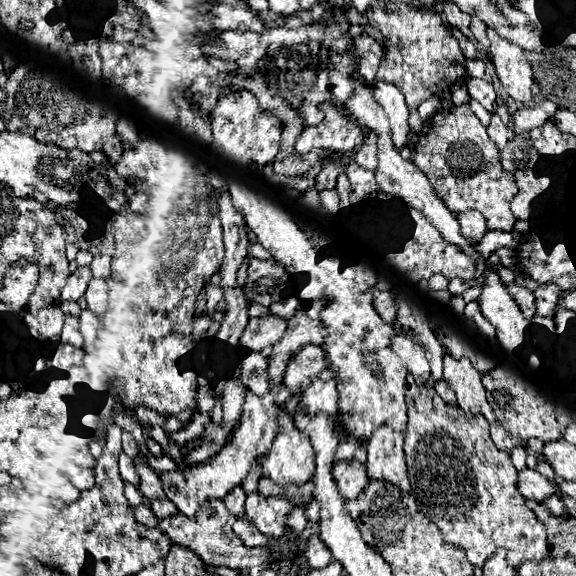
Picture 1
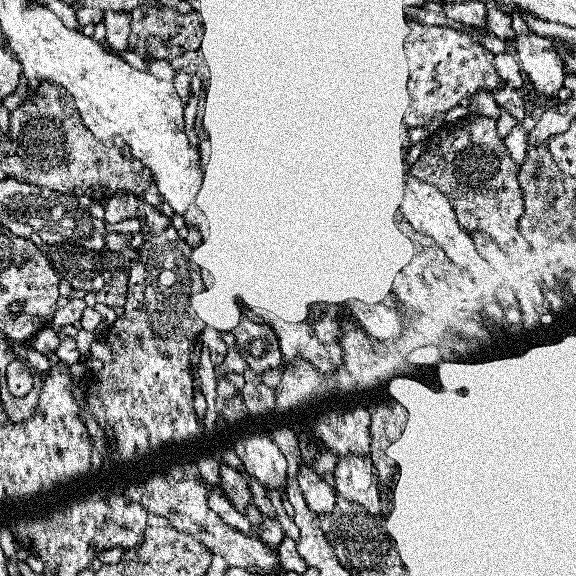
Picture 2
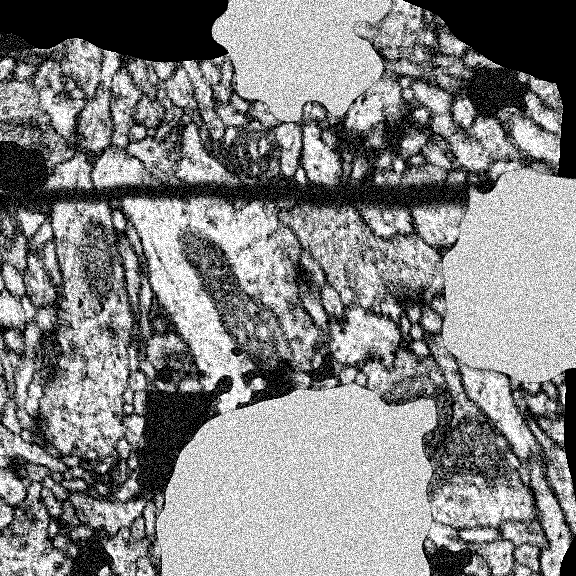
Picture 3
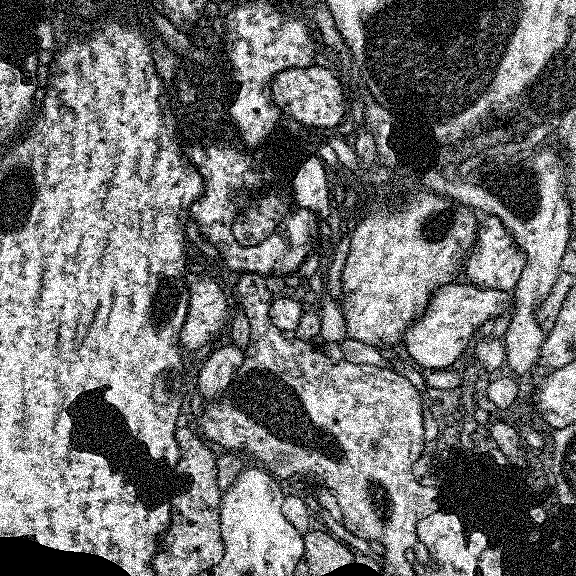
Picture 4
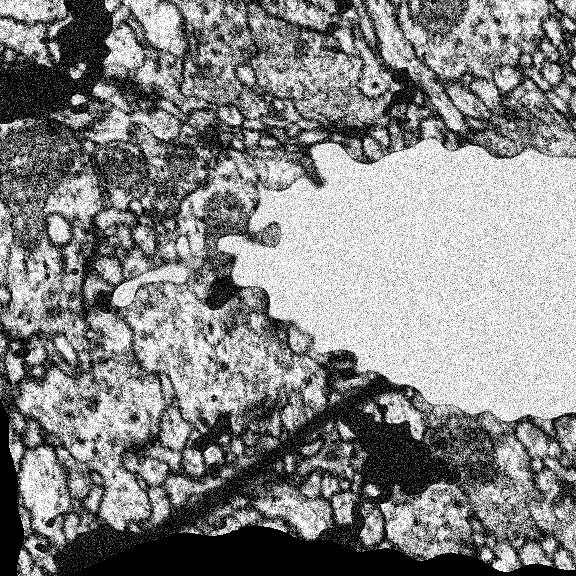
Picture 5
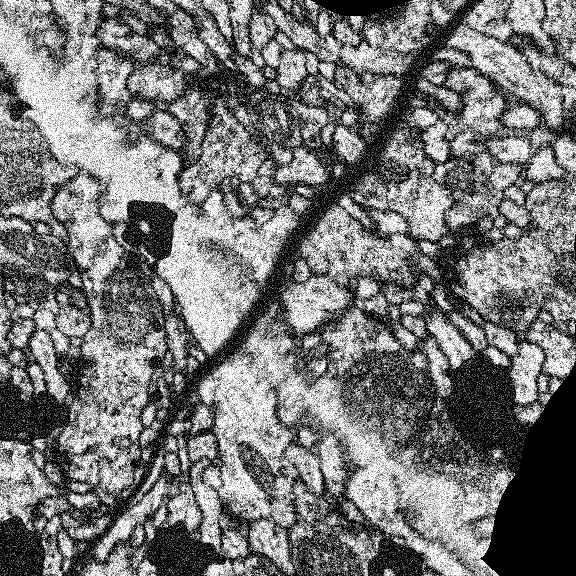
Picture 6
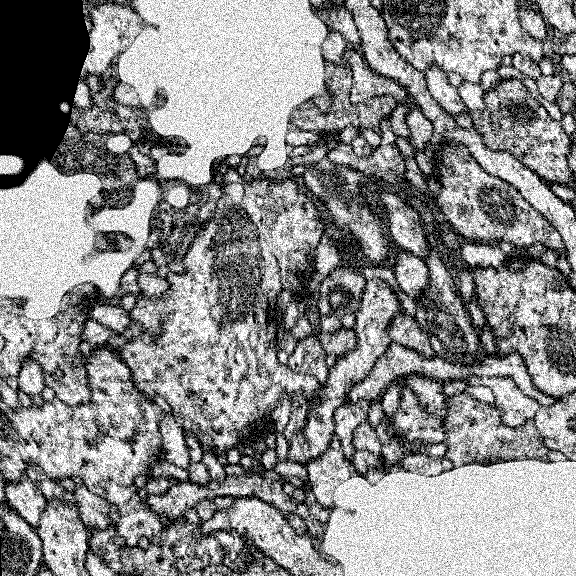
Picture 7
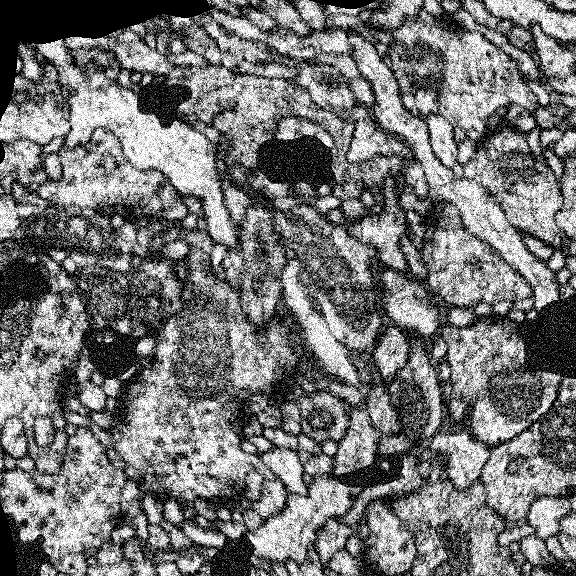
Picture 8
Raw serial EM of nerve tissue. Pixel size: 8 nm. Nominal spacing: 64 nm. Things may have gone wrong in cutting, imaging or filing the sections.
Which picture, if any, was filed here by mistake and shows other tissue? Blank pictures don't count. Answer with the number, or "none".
4

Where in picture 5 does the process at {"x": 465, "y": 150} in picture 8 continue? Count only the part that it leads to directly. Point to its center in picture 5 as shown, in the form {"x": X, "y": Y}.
{"x": 486, "y": 90}

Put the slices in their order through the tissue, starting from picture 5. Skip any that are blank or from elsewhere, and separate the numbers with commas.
5, 7, 8, 2, 1, 6, 3

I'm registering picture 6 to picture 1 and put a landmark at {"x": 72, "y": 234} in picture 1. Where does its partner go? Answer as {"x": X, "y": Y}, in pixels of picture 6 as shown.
{"x": 11, "y": 290}

